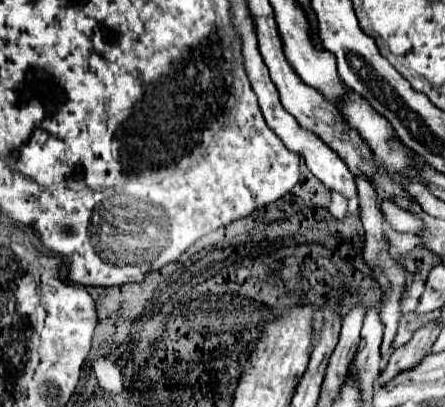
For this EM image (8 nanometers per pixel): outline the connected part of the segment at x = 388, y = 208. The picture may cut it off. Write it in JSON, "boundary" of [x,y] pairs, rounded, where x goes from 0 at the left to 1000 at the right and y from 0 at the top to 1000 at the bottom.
{"boundary":[[[861,491],[856,496],[856,521],[870,541],[870,550],[892,565],[892,570],[919,570],[919,575],[942,575],[946,560],[946,541],[937,531],[924,531],[924,521],[906,521],[906,511],[888,511],[888,501],[879,501],[879,491]]]}

